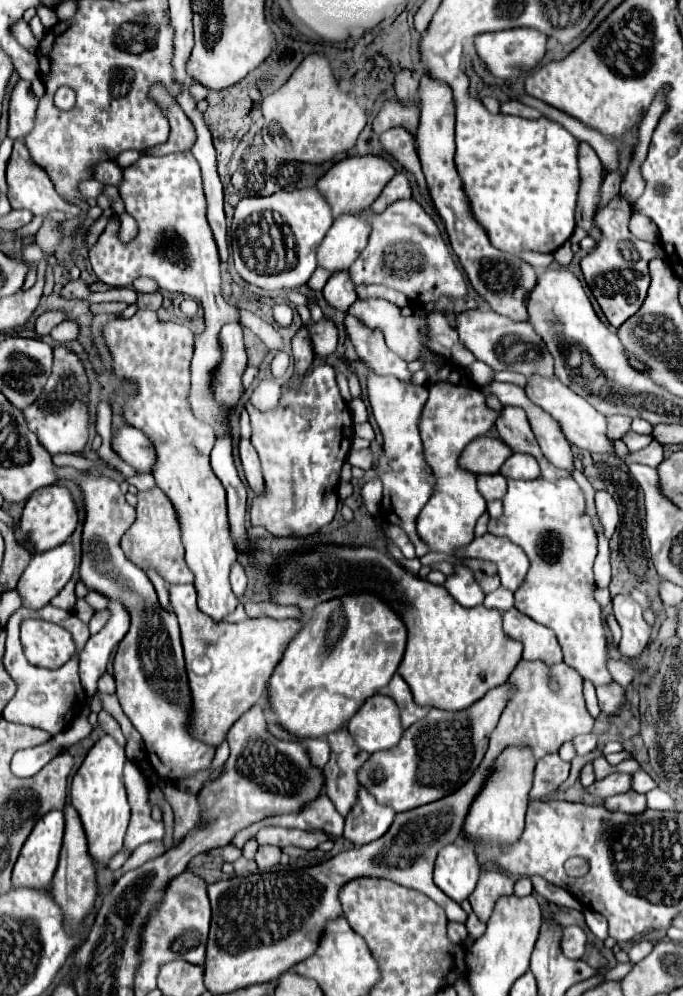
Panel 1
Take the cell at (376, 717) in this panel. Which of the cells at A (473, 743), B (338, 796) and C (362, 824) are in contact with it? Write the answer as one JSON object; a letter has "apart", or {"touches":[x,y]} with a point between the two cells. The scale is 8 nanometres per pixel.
{"A":{"touches":[389,748]},"B":{"touches":[354,743]},"C":"apart"}

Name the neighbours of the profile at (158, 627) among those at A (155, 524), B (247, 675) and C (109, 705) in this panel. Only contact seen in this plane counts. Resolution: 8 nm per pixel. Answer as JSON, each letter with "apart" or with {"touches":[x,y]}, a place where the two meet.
{"A":{"touches":[122,547]},"B":{"touches":[188,683]},"C":{"touches":[118,702]}}

